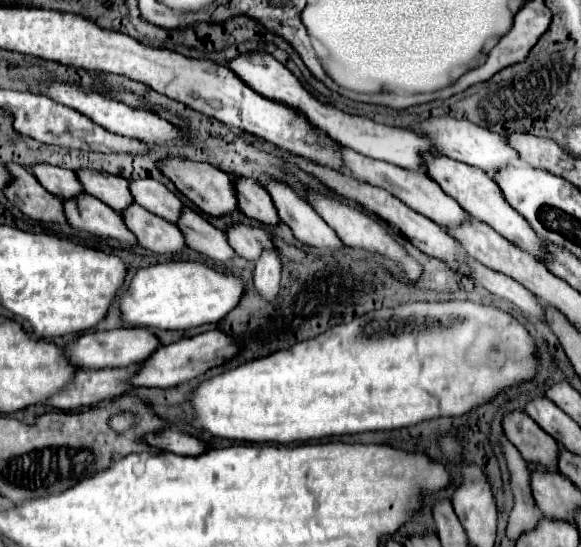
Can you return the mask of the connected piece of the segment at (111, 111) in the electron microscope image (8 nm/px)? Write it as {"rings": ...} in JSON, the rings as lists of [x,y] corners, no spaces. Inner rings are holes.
{"rings":[[[52,82],[48,88],[48,94],[52,100],[60,102],[60,104],[66,104],[78,112],[82,112],[84,116],[88,116],[90,120],[94,120],[96,124],[100,124],[102,128],[114,132],[114,134],[122,134],[122,136],[128,136],[128,138],[140,138],[144,142],[168,142],[168,144],[180,144],[180,132],[164,118],[158,118],[158,114],[154,112],[148,112],[148,110],[134,110],[122,102],[116,102],[116,100],[106,100],[98,94],[84,94],[80,92],[78,88],[74,86],[68,86],[68,84],[58,84],[58,82]]]}

